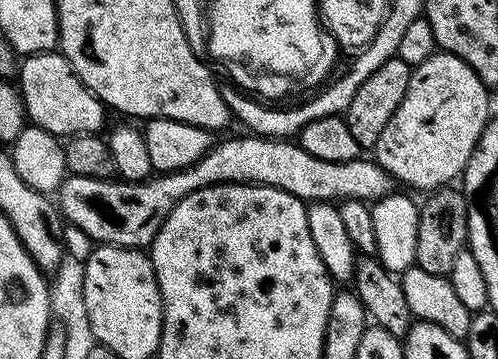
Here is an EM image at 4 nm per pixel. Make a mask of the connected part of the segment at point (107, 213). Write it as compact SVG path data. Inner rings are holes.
M244 133L238 139L214 142L209 152L197 163L181 171L154 174L142 183L126 183L120 178L96 179L82 175L69 175L56 192L55 203L64 222L83 229L94 244L111 247L145 249L152 244L163 221L191 193L216 183L251 183L259 187L283 189L309 203L332 203L360 199L376 201L390 194L391 176L372 158L362 157L336 163L311 157L300 142L286 141L281 137L262 137Z

